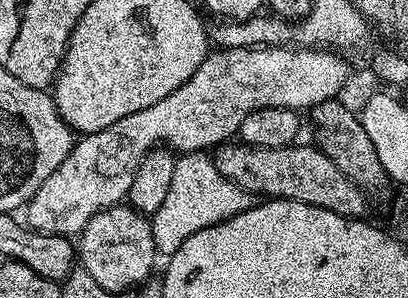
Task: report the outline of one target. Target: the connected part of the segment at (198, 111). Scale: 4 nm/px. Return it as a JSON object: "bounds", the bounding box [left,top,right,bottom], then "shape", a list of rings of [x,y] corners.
{"bounds":[25,45,352,236],"shape":[[[286,45],[215,49],[207,53],[200,68],[196,68],[196,72],[192,72],[192,76],[188,76],[188,80],[180,84],[176,92],[164,96],[164,100],[143,108],[141,112],[132,112],[132,116],[124,116],[124,120],[116,120],[116,124],[108,124],[108,128],[100,128],[100,132],[81,135],[70,149],[64,164],[60,164],[60,168],[56,168],[56,172],[52,172],[52,176],[40,184],[25,207],[25,225],[44,234],[78,236],[97,213],[119,205],[129,195],[136,168],[140,168],[140,160],[144,160],[147,152],[159,144],[166,143],[175,152],[206,152],[233,139],[239,133],[244,118],[253,110],[282,108],[306,112],[324,101],[337,99],[341,85],[352,73],[347,59],[330,48],[293,50]]]}

